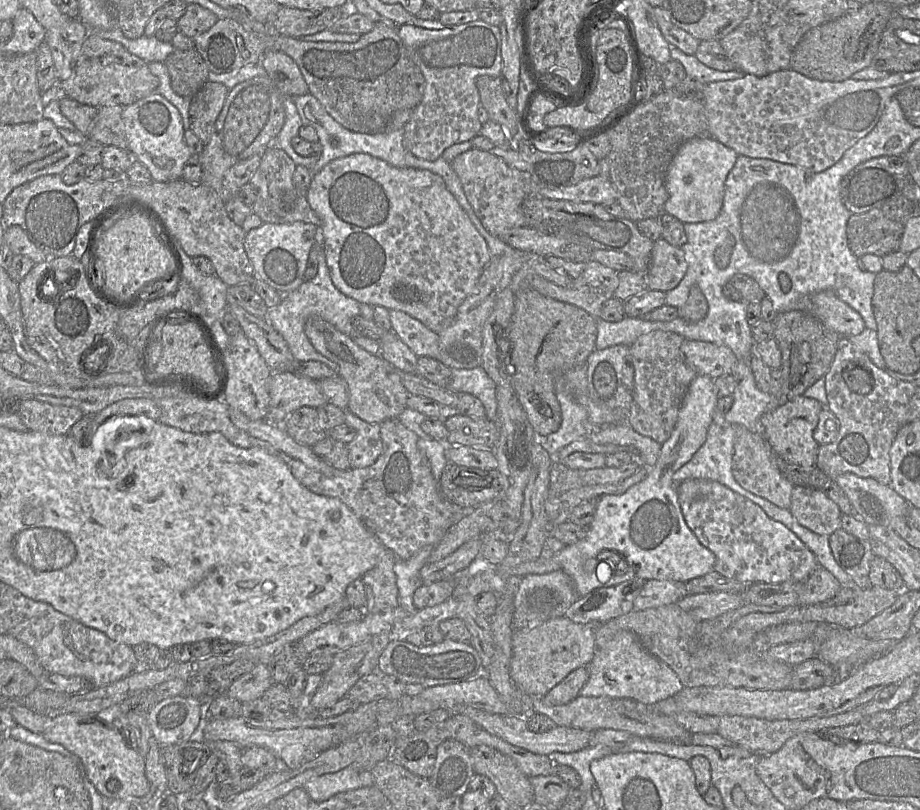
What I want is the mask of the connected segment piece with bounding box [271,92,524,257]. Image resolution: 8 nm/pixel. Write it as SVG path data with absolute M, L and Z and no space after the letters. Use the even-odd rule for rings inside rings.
M310 92L305 95L300 95L296 97L291 97L283 95L283 105L285 109L285 122L284 125L274 139L271 146L278 147L284 150L288 156L297 165L302 165L310 169L311 178L313 178L318 172L320 172L324 166L326 166L331 161L349 156L354 153L365 153L372 155L376 158L382 159L389 163L390 165L398 168L416 168L429 170L437 175L439 175L445 182L447 189L453 194L459 205L468 215L470 221L475 226L477 231L481 234L487 243L489 252L492 257L498 257L502 255L519 255L524 252L516 250L509 246L508 244L501 241L499 238L493 236L485 229L479 218L474 213L471 205L469 204L465 193L462 188L459 177L454 172L451 163L447 162L443 158L439 157L435 161L427 161L414 156L403 146L404 129L397 129L392 132L377 132L374 134L366 134L361 132L351 131L337 121L335 121L323 105L315 98ZM302 125L312 126L318 135L318 141L323 147L321 155L316 155L314 157L306 156L302 157L298 155L292 147L292 139L299 135L299 129Z

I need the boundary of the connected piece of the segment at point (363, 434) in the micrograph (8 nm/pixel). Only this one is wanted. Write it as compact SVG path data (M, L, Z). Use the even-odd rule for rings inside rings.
M348 409L345 411L345 425L356 431L355 438L347 444L351 468L365 468L372 465L383 452L380 425L367 423Z

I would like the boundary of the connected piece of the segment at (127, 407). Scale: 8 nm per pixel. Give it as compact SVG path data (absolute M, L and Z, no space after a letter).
M125 398L108 405L94 415L94 429L112 416L117 415L144 415L159 421L161 408L156 400L150 398Z

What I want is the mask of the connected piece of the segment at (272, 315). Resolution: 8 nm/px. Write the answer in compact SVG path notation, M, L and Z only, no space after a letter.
M318 230L318 271L315 277L303 282L296 290L282 297L281 302L269 308L264 319L276 330L287 342L293 358L299 362L318 361L331 369L337 369L337 365L320 354L311 344L305 334L305 323L310 316L319 316L332 324L340 332L351 335L351 320L360 315L360 303L339 291L333 284L326 262L326 254L322 234Z

